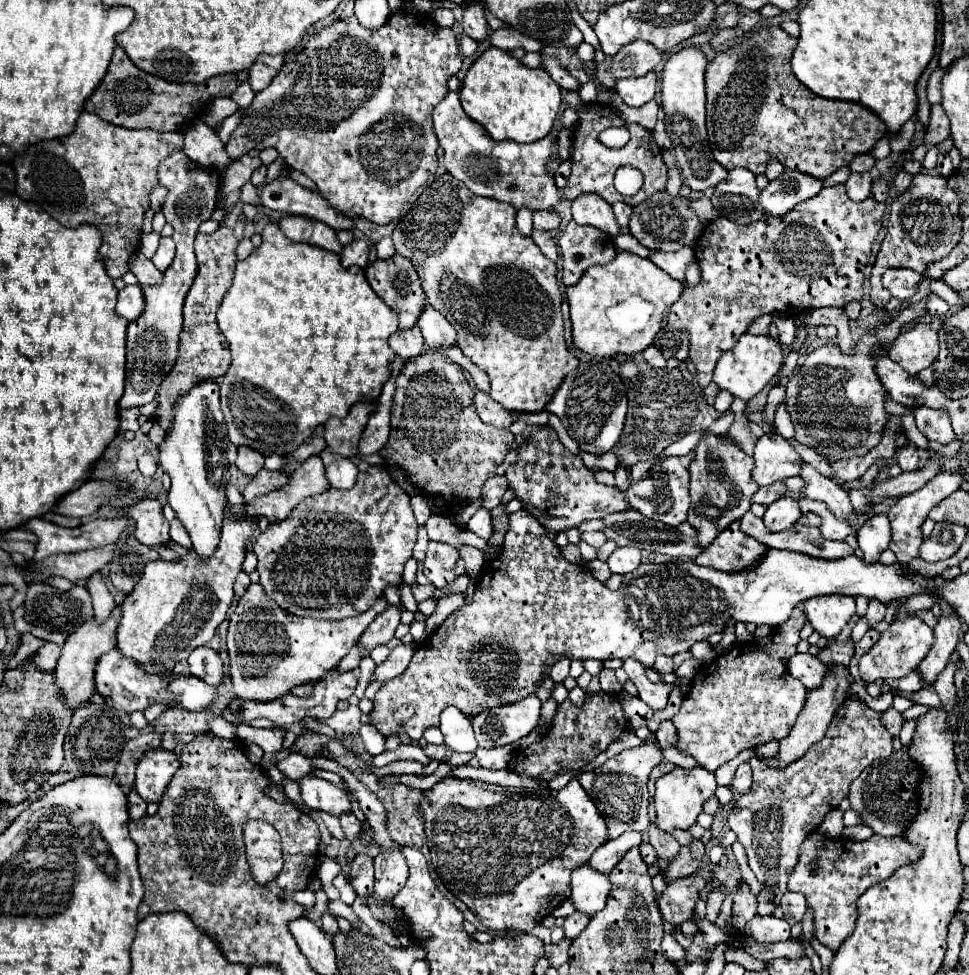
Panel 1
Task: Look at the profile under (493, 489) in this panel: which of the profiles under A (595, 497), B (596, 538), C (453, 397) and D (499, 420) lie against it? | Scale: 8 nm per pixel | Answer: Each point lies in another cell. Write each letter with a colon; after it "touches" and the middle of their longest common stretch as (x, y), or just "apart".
A: touches (505, 481)
B: apart
C: touches (483, 484)
D: apart

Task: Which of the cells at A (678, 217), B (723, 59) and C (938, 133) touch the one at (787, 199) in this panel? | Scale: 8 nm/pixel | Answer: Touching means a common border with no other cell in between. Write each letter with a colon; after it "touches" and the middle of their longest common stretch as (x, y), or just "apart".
A: apart
B: touches (804, 173)
C: apart

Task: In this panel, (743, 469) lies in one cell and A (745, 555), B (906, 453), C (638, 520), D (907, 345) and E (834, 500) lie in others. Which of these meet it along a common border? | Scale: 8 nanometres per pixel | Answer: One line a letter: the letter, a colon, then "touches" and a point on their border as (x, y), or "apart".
A: touches (720, 533)
B: apart
C: touches (696, 534)
D: apart
E: apart

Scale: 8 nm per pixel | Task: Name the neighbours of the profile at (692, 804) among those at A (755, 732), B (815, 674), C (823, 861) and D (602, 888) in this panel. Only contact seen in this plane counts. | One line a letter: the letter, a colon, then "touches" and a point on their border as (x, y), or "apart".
A: touches (707, 769)
B: apart
C: apart
D: apart

